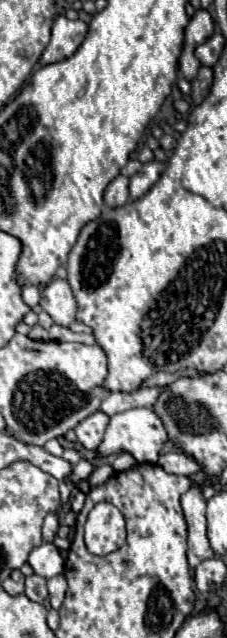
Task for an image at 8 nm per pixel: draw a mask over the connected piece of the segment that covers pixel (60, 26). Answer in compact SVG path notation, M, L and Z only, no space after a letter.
M57 16L51 32L51 42L43 50L39 64L53 64L73 56L85 40L87 30L89 26L83 20L67 20L65 16Z

